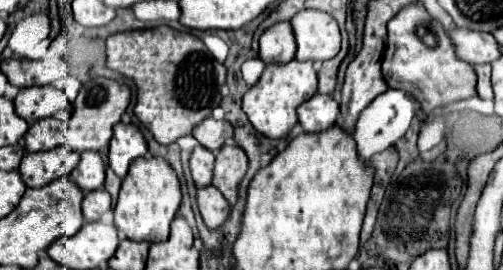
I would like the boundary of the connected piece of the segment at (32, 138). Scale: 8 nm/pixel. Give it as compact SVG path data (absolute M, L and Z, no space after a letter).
M57 116L37 120L25 134L27 152L51 150L55 146L65 144L65 128L65 122L61 122Z

